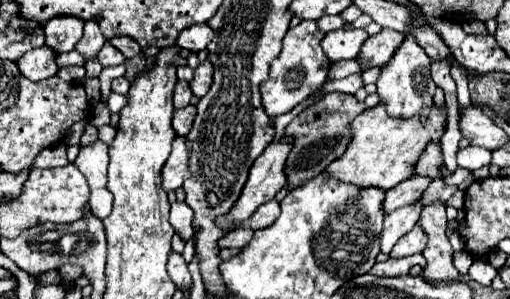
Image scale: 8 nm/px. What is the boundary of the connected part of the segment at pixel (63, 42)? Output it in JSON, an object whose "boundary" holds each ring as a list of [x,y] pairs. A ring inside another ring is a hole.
{"boundary":[[[58,16],[52,18],[46,26],[46,46],[54,52],[70,52],[82,36],[82,20],[76,16]]]}

